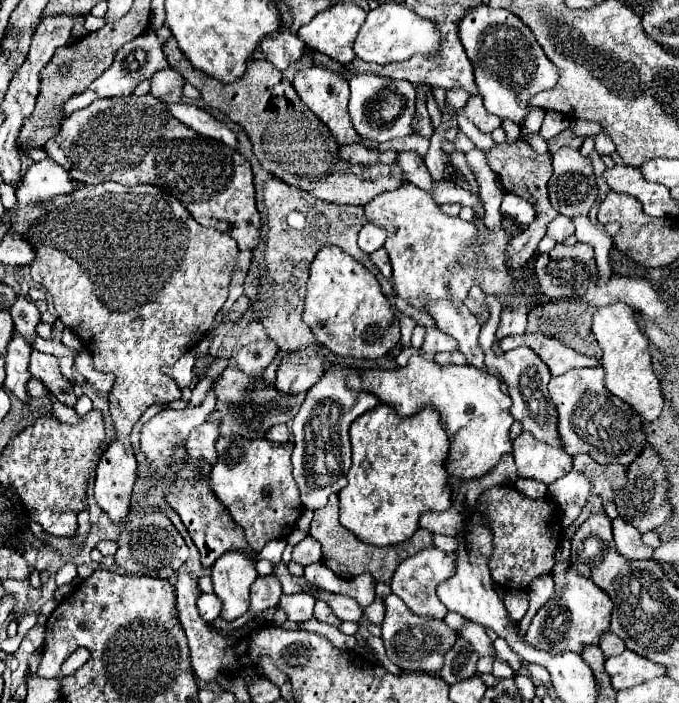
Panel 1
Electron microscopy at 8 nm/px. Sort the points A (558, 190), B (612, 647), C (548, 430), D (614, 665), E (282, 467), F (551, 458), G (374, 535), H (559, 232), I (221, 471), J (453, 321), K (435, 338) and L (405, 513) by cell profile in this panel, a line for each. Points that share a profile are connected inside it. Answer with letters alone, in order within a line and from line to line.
A
B
C
D
E I
F
G L
H
J
K

